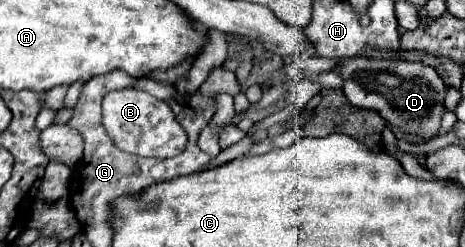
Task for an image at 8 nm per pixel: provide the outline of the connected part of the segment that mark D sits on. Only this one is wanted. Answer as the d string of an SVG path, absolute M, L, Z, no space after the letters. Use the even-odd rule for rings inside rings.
M353 56L349 60L341 60L335 70L345 80L343 92L347 100L357 108L377 110L389 124L415 138L431 138L437 134L443 116L445 82L431 66L423 62L407 62L401 58ZM391 76L399 76L401 86L391 86Z

